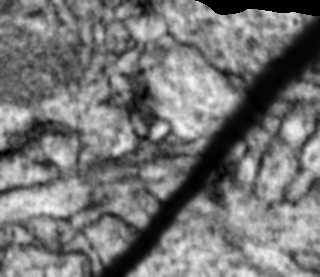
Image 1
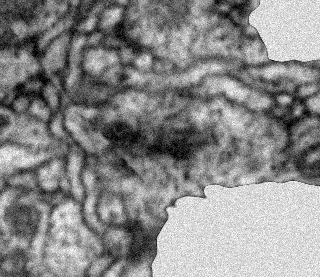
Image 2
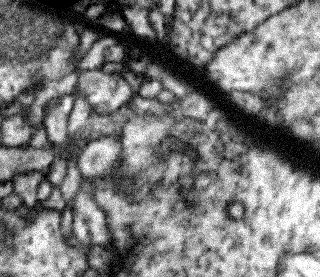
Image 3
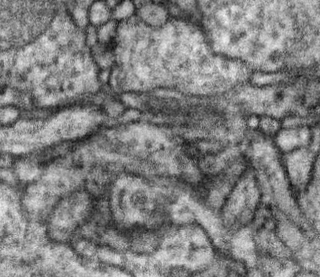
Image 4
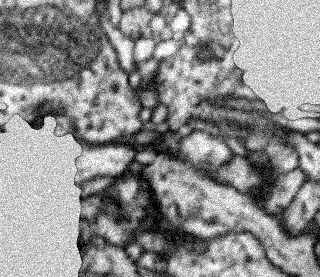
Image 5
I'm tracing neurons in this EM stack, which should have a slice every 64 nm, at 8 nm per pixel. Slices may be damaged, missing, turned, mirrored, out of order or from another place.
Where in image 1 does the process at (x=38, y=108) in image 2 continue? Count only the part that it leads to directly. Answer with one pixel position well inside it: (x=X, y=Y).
(x=15, y=169)

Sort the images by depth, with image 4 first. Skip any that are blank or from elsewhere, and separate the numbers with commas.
4, 5, 1, 3, 2

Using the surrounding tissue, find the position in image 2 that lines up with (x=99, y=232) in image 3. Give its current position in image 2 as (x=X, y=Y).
(x=123, y=214)

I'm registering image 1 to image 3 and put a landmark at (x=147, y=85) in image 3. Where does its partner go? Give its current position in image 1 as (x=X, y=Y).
(x=154, y=128)

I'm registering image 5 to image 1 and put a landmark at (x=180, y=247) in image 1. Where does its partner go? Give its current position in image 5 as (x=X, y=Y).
(x=217, y=248)

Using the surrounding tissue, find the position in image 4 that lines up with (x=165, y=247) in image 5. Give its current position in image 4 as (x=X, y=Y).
(x=110, y=239)

